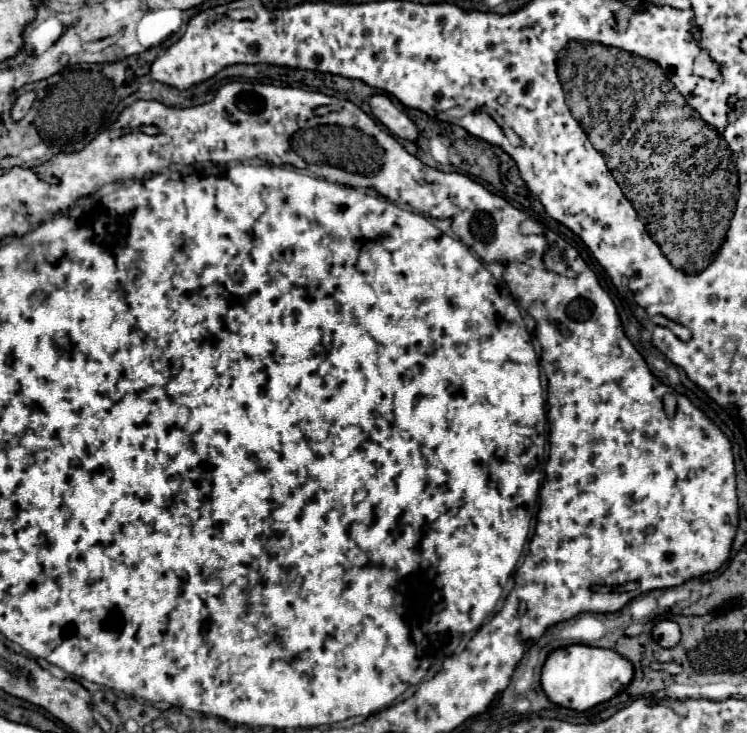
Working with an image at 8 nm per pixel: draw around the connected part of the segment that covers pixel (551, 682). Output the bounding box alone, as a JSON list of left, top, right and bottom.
[541,645,635,711]

